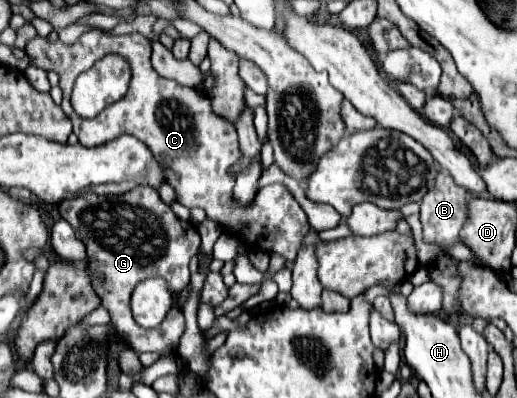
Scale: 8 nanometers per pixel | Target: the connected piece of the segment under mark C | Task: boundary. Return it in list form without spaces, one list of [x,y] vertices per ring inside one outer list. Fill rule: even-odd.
[[[92,28],[86,30],[74,44],[66,44],[60,38],[50,40],[36,36],[26,44],[26,54],[32,60],[32,66],[54,70],[60,76],[60,88],[64,92],[62,110],[72,120],[74,134],[82,146],[98,146],[118,138],[120,134],[134,134],[152,150],[160,166],[166,170],[166,180],[176,190],[180,204],[186,208],[206,210],[208,218],[224,228],[232,226],[246,250],[278,252],[292,262],[304,234],[310,230],[304,210],[294,200],[290,190],[278,183],[263,187],[250,206],[232,208],[232,178],[228,168],[240,158],[234,126],[212,112],[210,100],[202,94],[202,90],[186,88],[174,80],[158,76],[150,66],[150,46],[152,40],[138,32],[114,36],[106,30]],[[108,54],[120,54],[130,64],[130,88],[122,100],[104,108],[96,118],[82,118],[70,104],[74,80],[78,74],[90,70],[96,60],[102,60]]]

